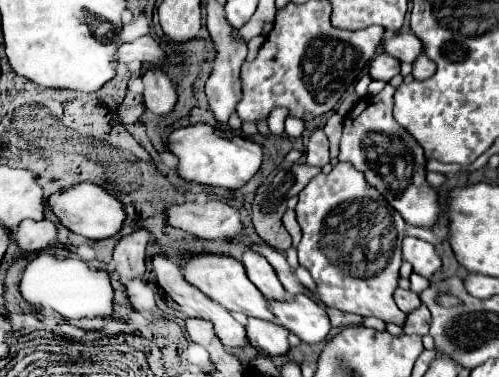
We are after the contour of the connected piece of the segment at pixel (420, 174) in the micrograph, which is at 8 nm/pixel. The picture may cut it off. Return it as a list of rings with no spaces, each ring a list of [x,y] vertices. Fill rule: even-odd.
[[[387,84],[379,94],[363,96],[355,108],[343,120],[343,136],[339,144],[339,160],[351,162],[359,168],[367,182],[383,192],[387,202],[413,226],[429,228],[439,216],[437,190],[425,182],[425,156],[423,148],[413,140],[413,136],[403,130],[393,114],[393,92],[395,88]]]

